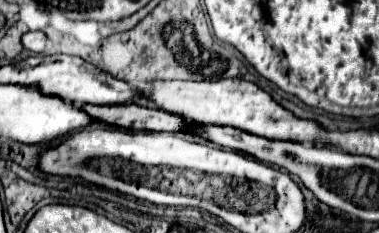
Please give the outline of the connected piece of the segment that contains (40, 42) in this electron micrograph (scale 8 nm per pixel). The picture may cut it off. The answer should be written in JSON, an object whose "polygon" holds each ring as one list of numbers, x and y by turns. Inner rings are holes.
{"polygon":[[30,31,22,37,22,43,28,51,34,51,34,53,42,53,44,47,46,47,46,35,42,31]]}

